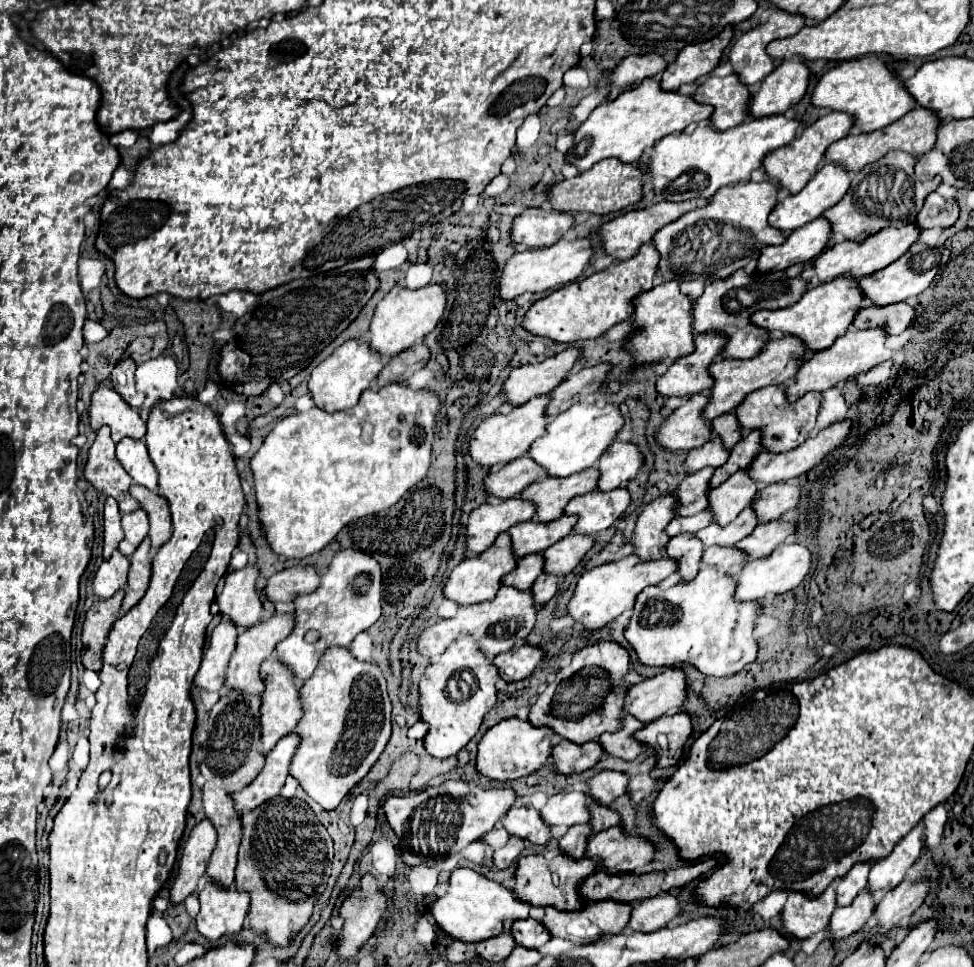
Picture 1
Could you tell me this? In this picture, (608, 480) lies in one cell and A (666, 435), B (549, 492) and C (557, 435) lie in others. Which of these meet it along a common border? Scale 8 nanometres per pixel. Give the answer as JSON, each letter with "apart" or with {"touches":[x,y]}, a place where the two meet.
{"A":"apart","B":{"touches":[598,476]},"C":{"touches":[602,453]}}

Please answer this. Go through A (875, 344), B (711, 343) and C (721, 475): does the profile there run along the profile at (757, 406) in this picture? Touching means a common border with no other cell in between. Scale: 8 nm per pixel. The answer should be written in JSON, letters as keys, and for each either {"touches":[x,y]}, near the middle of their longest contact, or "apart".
{"A":{"touches":[799,397]},"B":"apart","C":{"touches":[760,436]}}

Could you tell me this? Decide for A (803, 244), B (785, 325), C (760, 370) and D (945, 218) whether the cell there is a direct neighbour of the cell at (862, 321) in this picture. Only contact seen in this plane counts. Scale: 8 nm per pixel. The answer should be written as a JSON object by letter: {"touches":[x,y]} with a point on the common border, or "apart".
{"A":"apart","B":{"touches":[856,314]},"C":"apart","D":"apart"}

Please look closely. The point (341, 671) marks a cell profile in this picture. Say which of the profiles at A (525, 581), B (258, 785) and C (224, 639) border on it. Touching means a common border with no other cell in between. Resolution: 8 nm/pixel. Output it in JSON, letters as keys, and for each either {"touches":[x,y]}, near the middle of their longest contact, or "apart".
{"A":"apart","B":{"touches":[294,752]},"C":"apart"}

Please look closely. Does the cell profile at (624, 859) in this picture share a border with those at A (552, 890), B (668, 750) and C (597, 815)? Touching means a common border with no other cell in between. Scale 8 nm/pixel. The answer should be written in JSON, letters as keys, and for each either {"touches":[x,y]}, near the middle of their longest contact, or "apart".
{"A":{"touches":[593,860]},"B":"apart","C":{"touches":[605,829]}}

